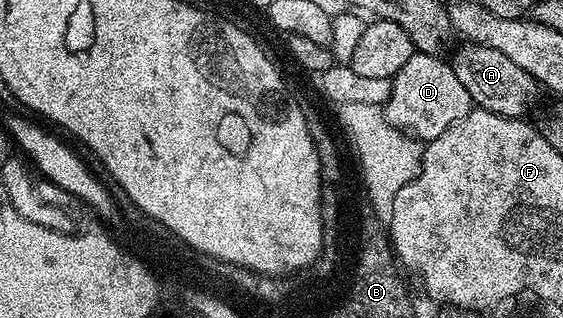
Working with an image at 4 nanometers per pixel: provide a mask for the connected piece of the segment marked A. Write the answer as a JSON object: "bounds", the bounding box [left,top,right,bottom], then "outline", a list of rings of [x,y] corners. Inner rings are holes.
{"bounds":[450,44,538,119],"outline":[[[464,44],[464,47],[450,58],[450,65],[454,76],[458,76],[462,88],[470,92],[473,103],[479,109],[489,110],[498,116],[523,119],[524,114],[532,106],[532,97],[538,91],[538,83],[534,76],[520,68],[510,60],[505,53],[497,49],[482,47],[473,44]]]}

